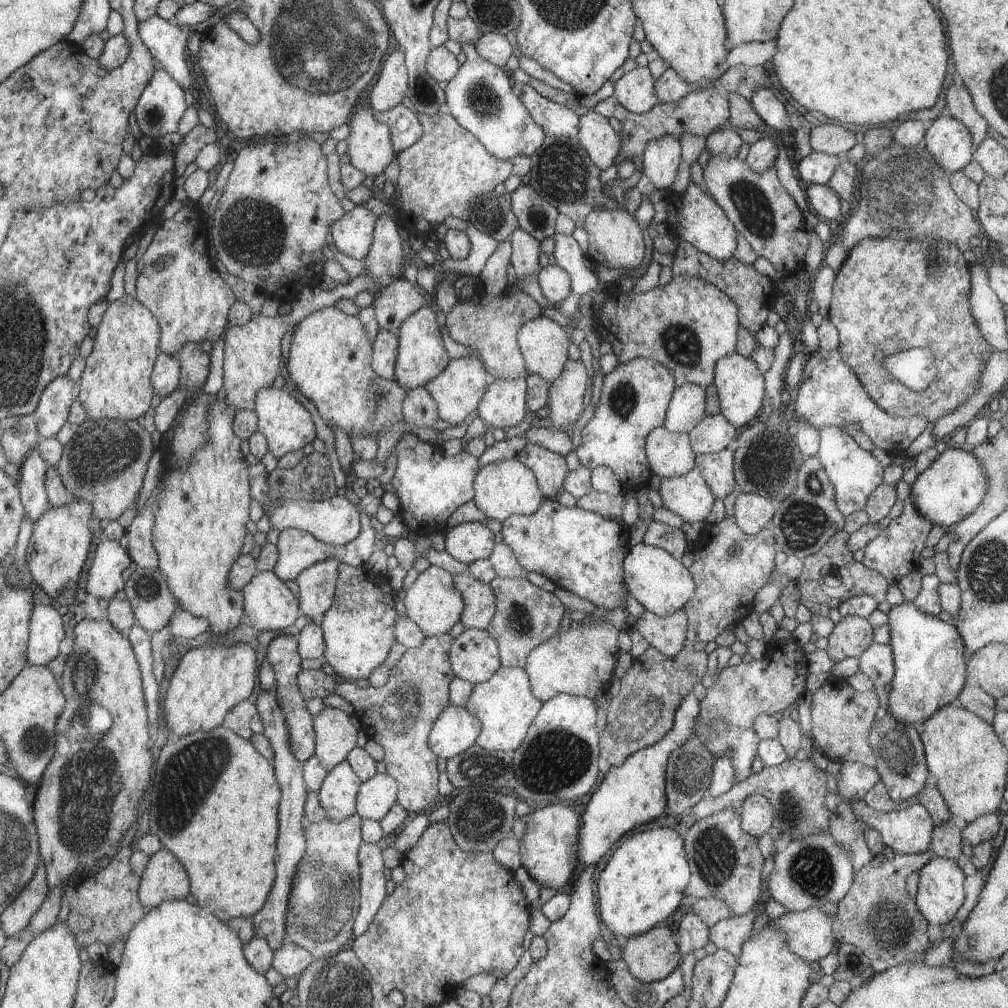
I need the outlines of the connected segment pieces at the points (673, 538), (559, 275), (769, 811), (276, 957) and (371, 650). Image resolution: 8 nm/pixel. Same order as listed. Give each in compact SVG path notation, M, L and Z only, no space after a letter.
M652 521L648 526L648 530L643 537L643 543L666 549L666 552L673 553L678 560L682 560L682 556L688 550L688 542L682 530L674 530L666 523L661 521Z
M547 265L542 267L537 274L537 281L545 298L552 302L553 306L564 302L572 293L570 275L562 270L561 266Z
M748 796L739 811L747 833L761 837L766 832L772 831L773 820L776 815L773 812L773 804L770 804L765 796Z
M285 943L273 951L272 968L284 978L296 976L305 971L315 958L313 953L301 946Z
M341 563L334 604L318 621L325 642L323 657L334 668L337 679L367 679L380 667L394 644L394 636L397 636L396 616L390 592L384 594L376 584L372 584L362 567Z

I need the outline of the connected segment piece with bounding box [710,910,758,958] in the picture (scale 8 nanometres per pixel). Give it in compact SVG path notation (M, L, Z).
M749 910L742 916L718 921L710 927L711 939L718 949L727 950L738 958L742 952L742 944L753 934L756 916L756 912Z

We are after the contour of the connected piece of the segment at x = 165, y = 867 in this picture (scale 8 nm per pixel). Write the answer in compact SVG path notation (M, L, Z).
M162 848L150 857L150 862L146 870L141 874L142 879L142 904L156 908L165 900L186 900L188 894L192 892L192 884L189 880L188 870L168 850Z

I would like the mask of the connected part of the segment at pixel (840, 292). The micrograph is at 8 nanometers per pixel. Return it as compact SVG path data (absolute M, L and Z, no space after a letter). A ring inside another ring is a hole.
M921 235L914 240L888 237L862 240L850 250L842 268L836 273L828 316L839 332L837 349L842 360L857 373L873 400L894 417L925 416L929 422L936 422L944 415L956 412L960 404L966 403L978 388L993 351L970 310L970 264L956 245L939 240L939 253L944 258L942 270L940 274L932 274L927 263L927 250L934 238L933 235ZM914 346L929 348L937 364L937 378L924 391L913 391L906 387L884 368L886 356Z

